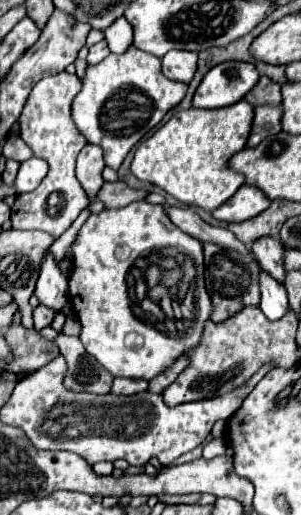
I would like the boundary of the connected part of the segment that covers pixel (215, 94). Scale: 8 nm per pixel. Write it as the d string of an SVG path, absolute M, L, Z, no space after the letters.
M226 61L210 69L198 85L192 105L202 109L228 107L240 101L258 81L260 73L252 63Z

